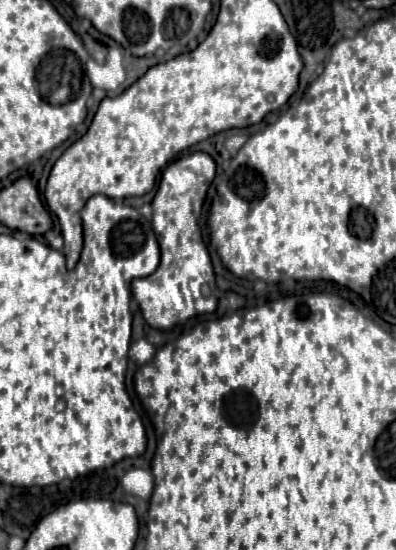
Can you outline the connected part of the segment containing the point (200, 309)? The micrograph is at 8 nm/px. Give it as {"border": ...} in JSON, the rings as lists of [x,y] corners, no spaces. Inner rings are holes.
{"border":[[[208,153],[184,155],[172,161],[162,173],[152,201],[152,225],[160,243],[162,261],[152,275],[132,281],[132,293],[142,309],[142,315],[154,329],[172,329],[176,325],[184,325],[196,315],[216,311],[218,297],[214,289],[214,269],[200,229],[202,207],[214,175],[216,163]]]}

